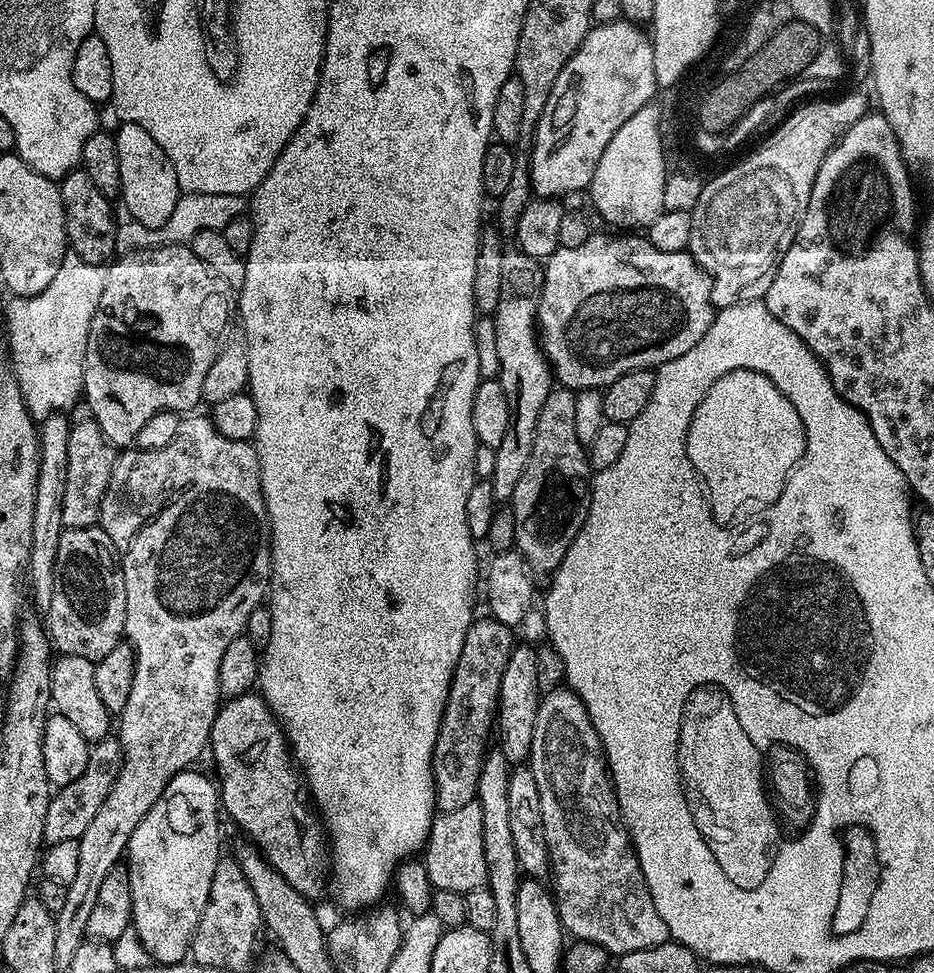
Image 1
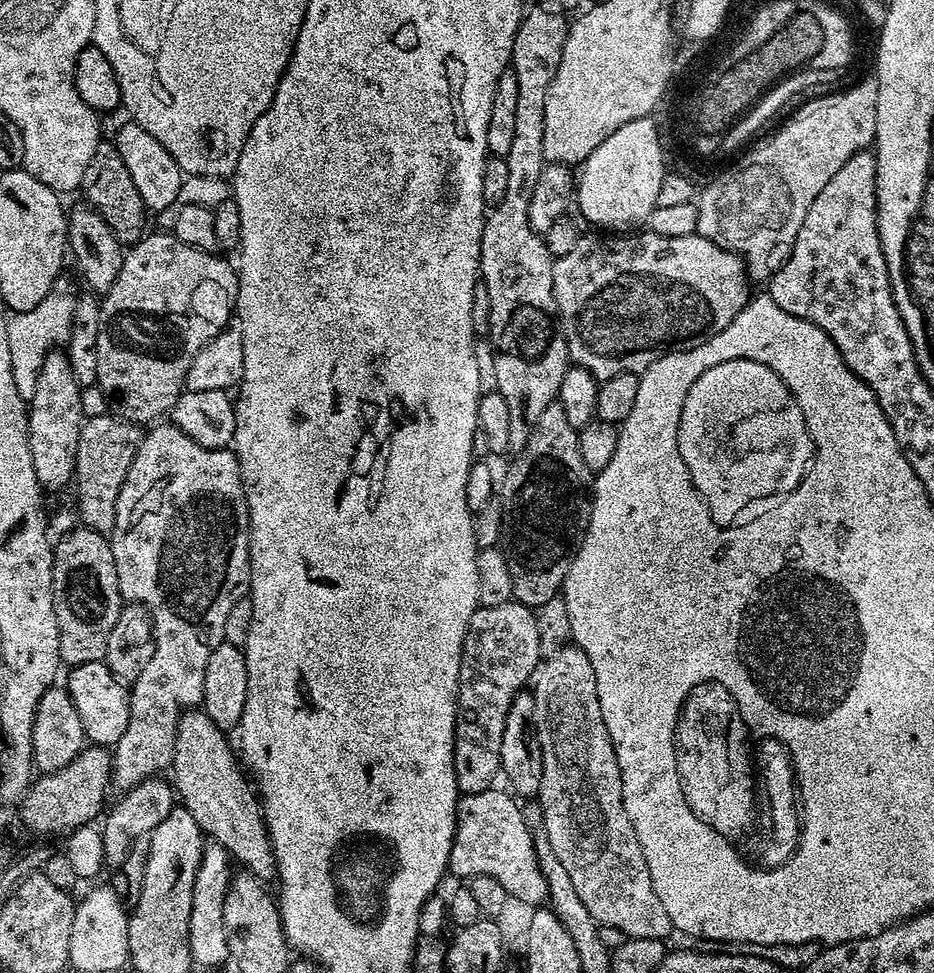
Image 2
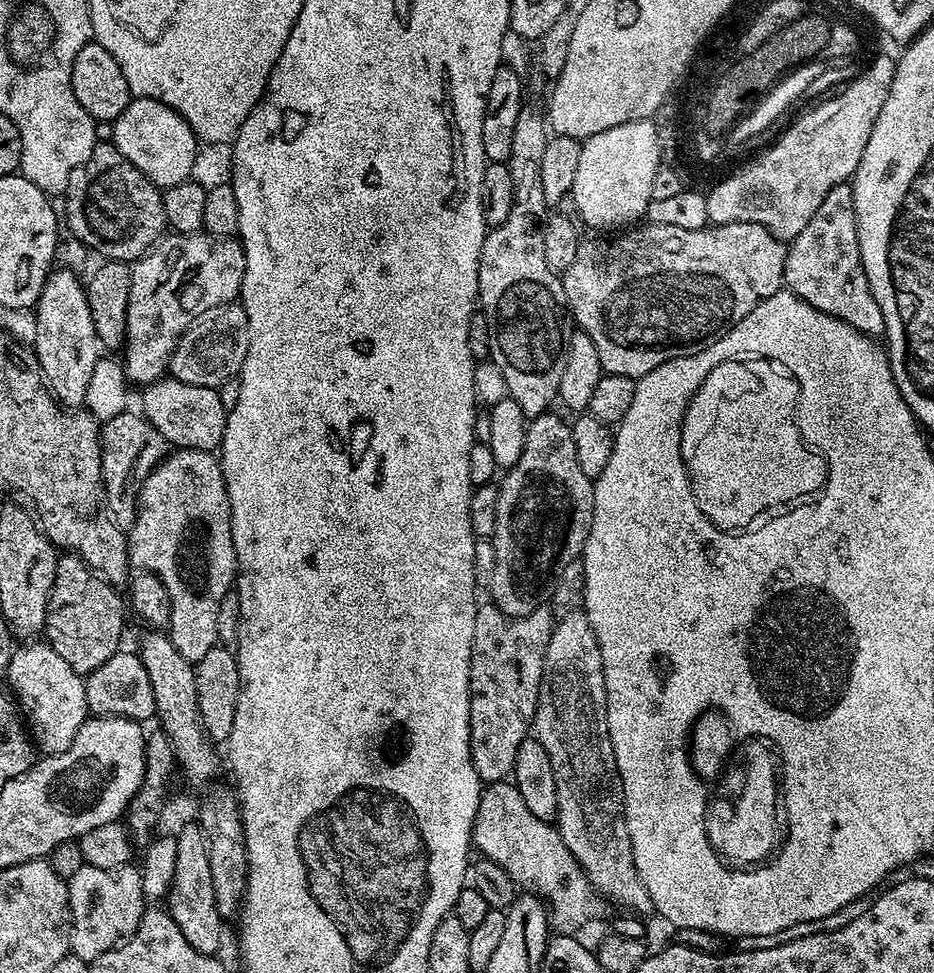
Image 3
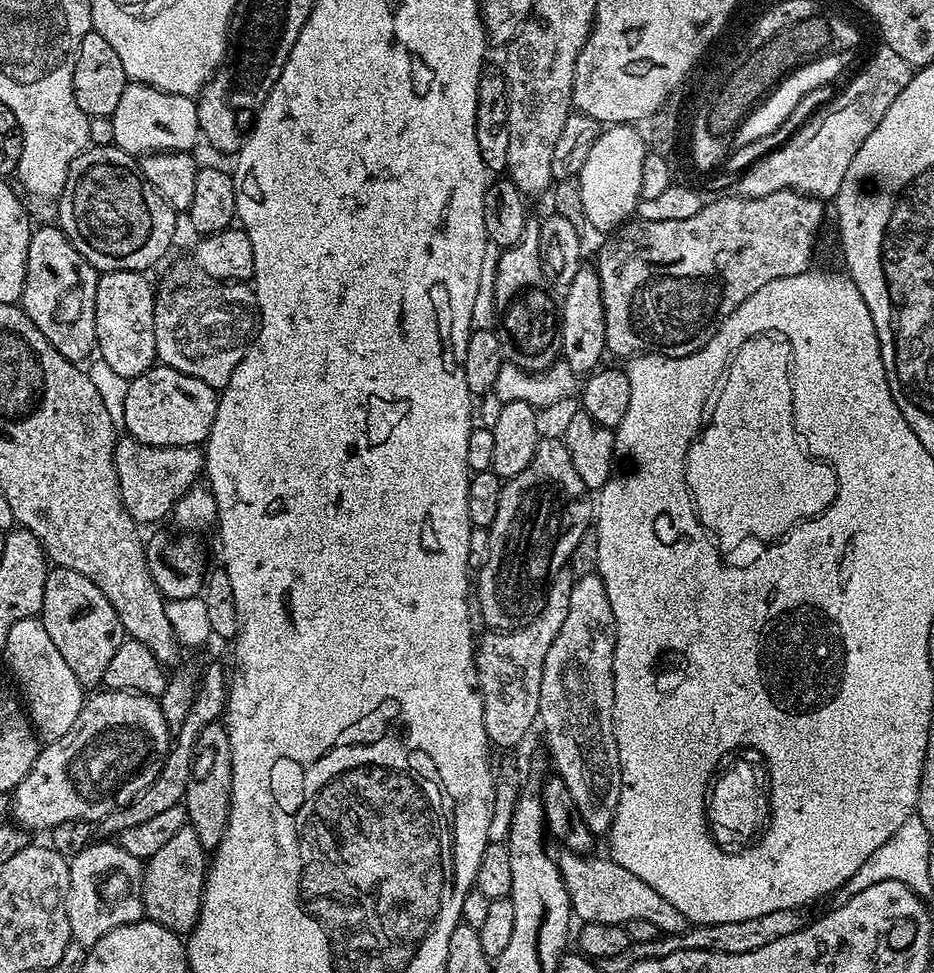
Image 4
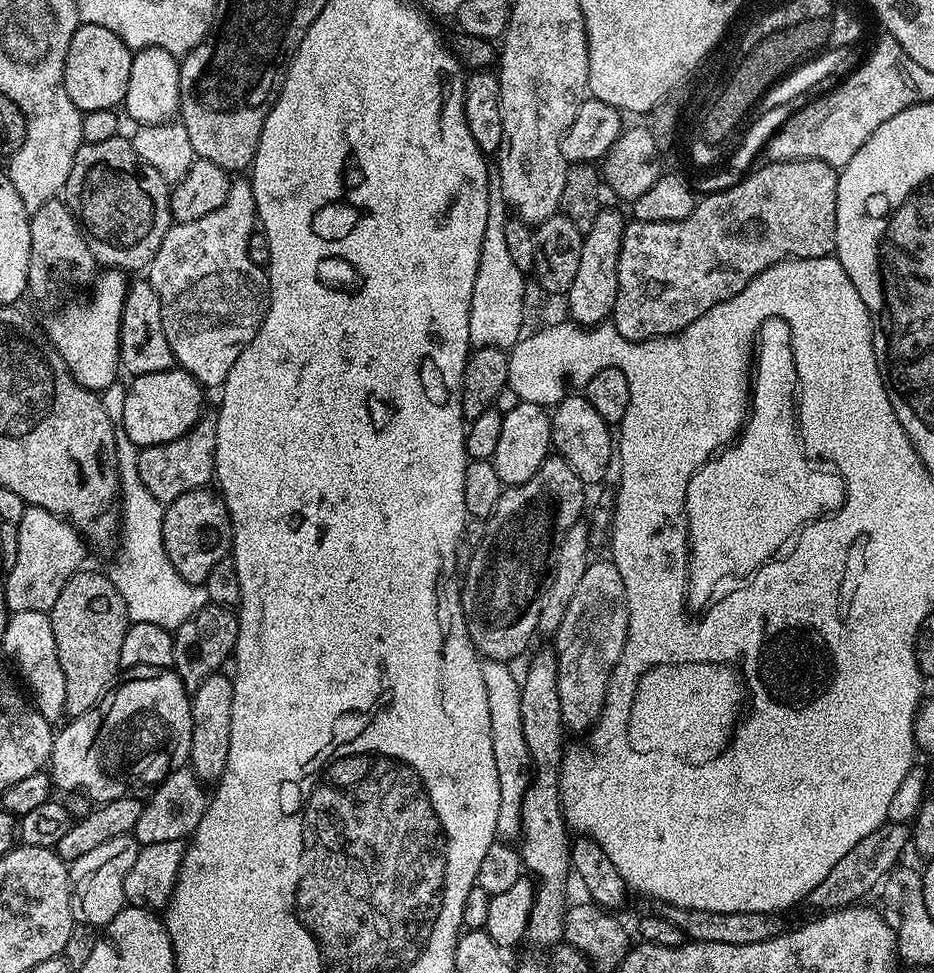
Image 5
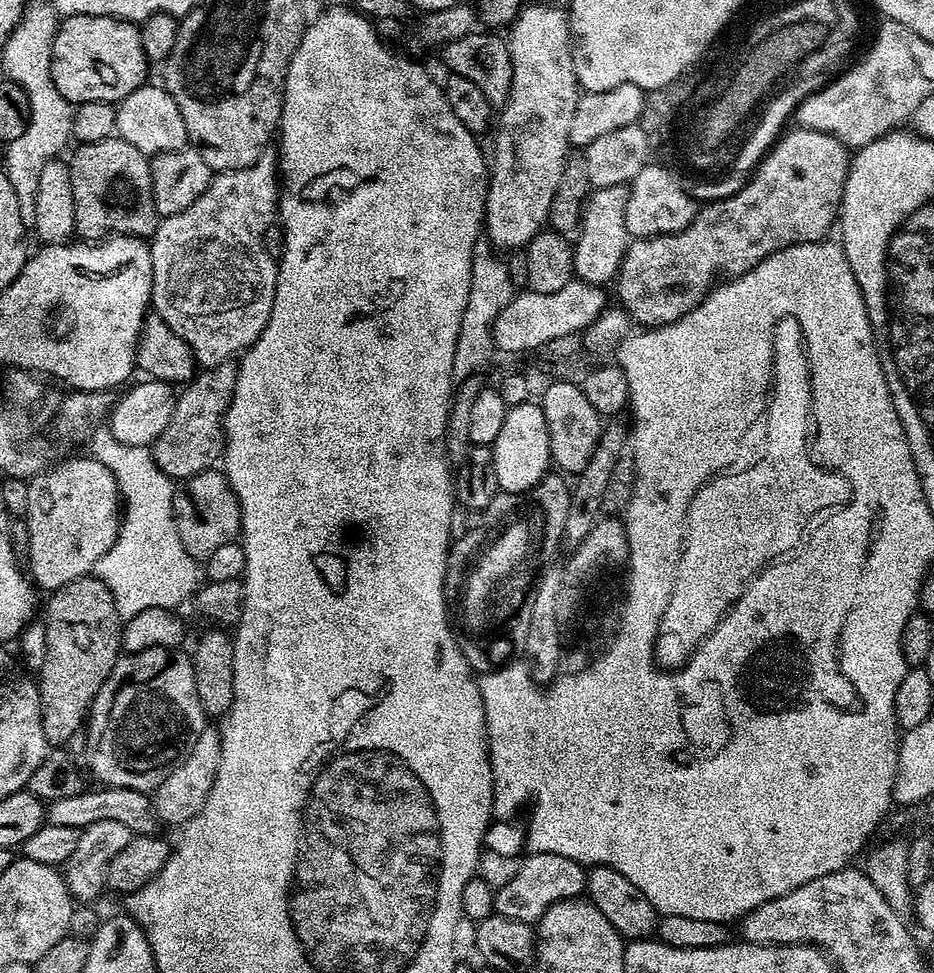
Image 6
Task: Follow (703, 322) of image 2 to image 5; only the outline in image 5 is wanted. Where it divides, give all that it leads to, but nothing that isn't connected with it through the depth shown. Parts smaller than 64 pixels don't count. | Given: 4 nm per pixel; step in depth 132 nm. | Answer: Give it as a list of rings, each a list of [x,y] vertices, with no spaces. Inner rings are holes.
[[[777,160],[764,162],[757,172],[749,171],[743,179],[717,192],[701,195],[696,202],[696,208],[686,214],[678,222],[642,222],[632,218],[625,223],[622,234],[622,250],[618,254],[618,298],[614,302],[614,310],[610,323],[616,327],[618,334],[627,340],[656,340],[659,336],[672,336],[690,326],[702,314],[706,314],[718,302],[726,302],[726,298],[734,298],[738,290],[746,290],[750,281],[755,280],[762,270],[774,266],[783,260],[805,260],[806,258],[822,258],[831,256],[836,251],[836,181],[837,169],[831,168],[826,162],[817,160]]]

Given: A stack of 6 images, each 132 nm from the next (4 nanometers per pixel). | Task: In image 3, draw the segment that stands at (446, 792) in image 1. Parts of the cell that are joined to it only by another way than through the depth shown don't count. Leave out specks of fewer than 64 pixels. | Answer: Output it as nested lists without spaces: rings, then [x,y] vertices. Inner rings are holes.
[[[491,602],[481,603],[474,614],[474,638],[470,646],[470,754],[474,770],[485,785],[511,777],[518,746],[529,739],[536,719],[536,699],[544,673],[546,646],[554,627],[554,613],[545,606],[525,616],[508,616]]]

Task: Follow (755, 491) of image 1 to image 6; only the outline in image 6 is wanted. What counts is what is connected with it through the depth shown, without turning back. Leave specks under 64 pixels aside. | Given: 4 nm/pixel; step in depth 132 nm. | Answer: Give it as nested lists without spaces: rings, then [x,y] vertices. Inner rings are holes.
[[[793,316],[779,320],[772,331],[772,380],[779,383],[779,388],[776,390],[775,404],[772,405],[771,447],[768,448],[767,459],[752,472],[718,480],[712,487],[698,490],[688,507],[684,542],[678,552],[666,610],[656,631],[656,662],[665,670],[684,667],[700,643],[720,625],[724,613],[735,604],[762,569],[787,557],[805,539],[817,517],[829,510],[844,507],[852,497],[852,487],[845,476],[839,476],[837,472],[833,476],[824,476],[824,472],[816,472],[816,468],[808,464],[812,458],[810,419],[814,414],[812,375],[802,326]]]

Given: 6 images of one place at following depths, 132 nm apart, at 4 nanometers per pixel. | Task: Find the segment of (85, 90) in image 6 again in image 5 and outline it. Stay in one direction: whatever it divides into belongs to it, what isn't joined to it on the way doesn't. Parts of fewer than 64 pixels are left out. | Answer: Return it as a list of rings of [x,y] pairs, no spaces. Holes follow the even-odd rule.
[[[82,22],[76,27],[64,63],[64,89],[81,114],[123,105],[133,55],[133,49],[128,48],[114,30],[106,30],[106,26]]]

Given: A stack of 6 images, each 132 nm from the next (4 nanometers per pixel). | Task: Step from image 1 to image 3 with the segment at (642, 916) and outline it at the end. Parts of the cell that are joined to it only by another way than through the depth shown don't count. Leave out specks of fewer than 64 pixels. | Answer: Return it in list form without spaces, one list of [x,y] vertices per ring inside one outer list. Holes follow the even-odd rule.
[[[582,610],[567,612],[565,616],[555,621],[552,633],[550,634],[550,646],[546,646],[546,658],[544,659],[544,673],[540,683],[540,693],[536,699],[536,719],[534,721],[534,736],[546,746],[546,754],[550,754],[550,766],[554,766],[554,782],[558,785],[558,810],[554,821],[555,827],[560,829],[560,837],[565,846],[574,854],[574,858],[582,866],[582,870],[590,878],[590,882],[596,887],[596,891],[605,900],[613,905],[621,904],[621,909],[631,910],[636,914],[651,913],[653,911],[652,899],[634,866],[634,850],[630,846],[630,830],[626,826],[624,817],[624,789],[620,786],[620,773],[616,770],[616,759],[608,733],[606,722],[606,678],[602,670],[602,650],[598,646],[598,638],[594,638],[594,630],[588,621],[588,615]]]

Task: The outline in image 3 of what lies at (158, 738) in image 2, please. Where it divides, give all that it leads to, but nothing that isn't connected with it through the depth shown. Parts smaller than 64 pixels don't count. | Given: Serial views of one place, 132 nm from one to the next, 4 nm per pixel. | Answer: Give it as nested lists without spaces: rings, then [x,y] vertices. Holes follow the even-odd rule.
[[[182,448],[165,455],[164,459],[157,464],[156,469],[144,480],[144,487],[140,490],[136,506],[136,521],[132,523],[131,528],[127,529],[126,535],[128,537],[129,565],[141,572],[153,572],[162,582],[162,586],[170,598],[170,618],[166,625],[168,639],[172,641],[173,646],[178,650],[178,654],[182,654],[182,658],[193,662],[202,659],[206,650],[217,647],[218,606],[222,606],[222,598],[226,598],[226,594],[233,591],[238,571],[236,555],[234,554],[234,538],[230,530],[230,498],[226,494],[226,482],[220,469],[219,459],[211,451],[202,449]]]

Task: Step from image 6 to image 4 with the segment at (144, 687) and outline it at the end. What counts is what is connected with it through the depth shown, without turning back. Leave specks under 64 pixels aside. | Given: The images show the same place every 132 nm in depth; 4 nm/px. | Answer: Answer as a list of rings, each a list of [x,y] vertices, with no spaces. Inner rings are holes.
[[[96,690],[96,692],[87,697],[84,705],[81,707],[81,713],[78,714],[77,721],[66,734],[57,740],[45,743],[41,747],[40,753],[36,755],[34,766],[26,774],[24,781],[16,787],[11,793],[12,798],[12,814],[11,819],[15,821],[19,827],[25,830],[33,830],[32,828],[45,828],[51,830],[58,826],[60,822],[73,821],[75,819],[89,820],[98,822],[106,814],[110,814],[115,808],[126,804],[131,804],[132,797],[137,796],[146,786],[150,786],[150,782],[154,782],[154,778],[158,778],[158,774],[164,768],[164,762],[168,758],[168,750],[170,747],[170,733],[166,726],[166,718],[162,718],[162,710],[157,697],[143,696],[141,692],[114,692],[111,690]]]

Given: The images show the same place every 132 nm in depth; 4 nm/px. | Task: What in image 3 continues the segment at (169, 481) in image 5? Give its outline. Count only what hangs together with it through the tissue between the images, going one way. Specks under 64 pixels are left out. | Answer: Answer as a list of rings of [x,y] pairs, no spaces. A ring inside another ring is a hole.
[[[126,410],[118,414],[118,418],[103,421],[100,426],[104,503],[112,519],[125,530],[136,521],[136,506],[145,478],[156,469],[170,448],[162,434],[152,428],[143,415],[133,412]]]

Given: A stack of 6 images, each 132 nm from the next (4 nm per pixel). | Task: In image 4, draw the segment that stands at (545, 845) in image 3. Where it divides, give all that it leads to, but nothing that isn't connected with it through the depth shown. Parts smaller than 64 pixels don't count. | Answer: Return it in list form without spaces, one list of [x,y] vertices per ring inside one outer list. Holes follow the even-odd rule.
[[[561,851],[558,856],[562,882],[566,882],[566,890],[572,903],[572,914],[577,921],[584,924],[618,924],[627,926],[630,922],[645,921],[658,926],[662,934],[673,936],[689,928],[682,910],[675,908],[671,902],[666,902],[658,890],[642,882],[618,866],[611,858],[604,860],[597,854],[581,854],[578,852]]]

